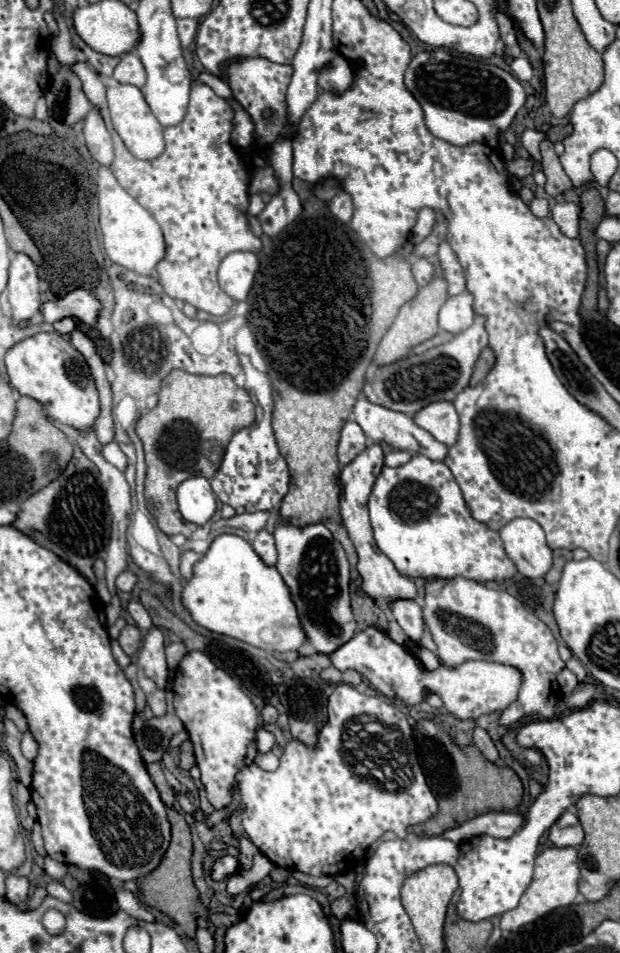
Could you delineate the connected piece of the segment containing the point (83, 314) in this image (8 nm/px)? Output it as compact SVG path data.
M76 289L56 301L42 303L40 317L46 323L56 323L66 317L76 317L86 325L94 325L100 311L100 303L94 299L94 295L86 289Z

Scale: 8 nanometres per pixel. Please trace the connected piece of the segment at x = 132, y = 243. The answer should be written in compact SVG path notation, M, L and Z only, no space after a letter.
M104 165L98 167L98 209L100 209L100 227L102 227L102 235L104 235L106 255L114 263L118 263L134 273L150 275L152 269L156 267L156 263L164 257L162 231L156 223L156 219L134 197L130 197L120 187L120 183L112 175L112 171Z

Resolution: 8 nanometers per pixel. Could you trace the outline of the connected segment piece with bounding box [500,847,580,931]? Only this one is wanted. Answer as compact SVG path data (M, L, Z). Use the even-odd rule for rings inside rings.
M548 847L544 849L538 857L536 857L536 869L534 869L534 879L528 885L528 889L524 891L520 903L516 909L506 911L500 919L500 929L504 931L516 931L526 923L532 923L536 919L540 919L542 915L558 909L558 907L566 907L574 901L574 897L578 895L578 853L574 847Z

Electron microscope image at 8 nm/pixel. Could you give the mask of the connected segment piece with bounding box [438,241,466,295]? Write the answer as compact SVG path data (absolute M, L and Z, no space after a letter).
M446 241L440 243L440 249L438 249L438 259L440 259L440 269L442 269L442 277L446 279L448 283L448 293L450 295L458 295L466 289L464 285L464 273L460 269L460 263L454 255L454 251L450 249L450 245Z

